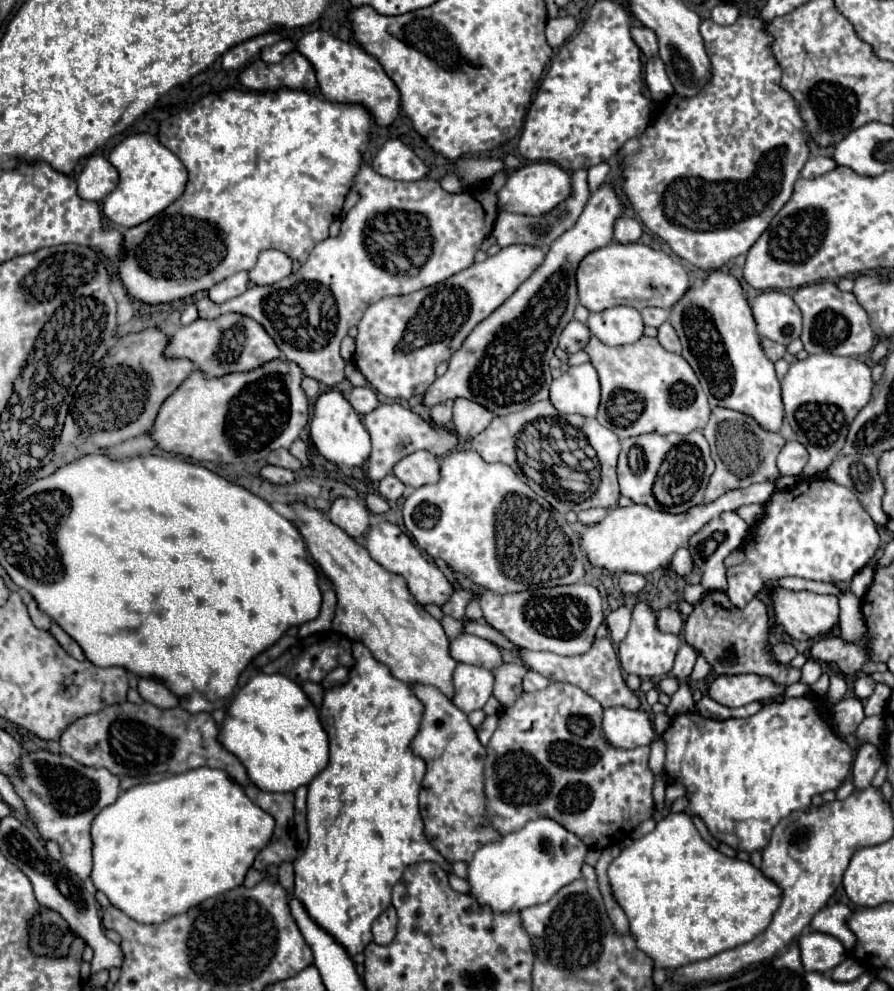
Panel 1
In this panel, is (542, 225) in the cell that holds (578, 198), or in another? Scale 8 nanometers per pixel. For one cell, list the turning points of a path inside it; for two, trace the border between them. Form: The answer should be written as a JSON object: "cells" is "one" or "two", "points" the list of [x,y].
{"cells":"one","points":[[566,221]]}

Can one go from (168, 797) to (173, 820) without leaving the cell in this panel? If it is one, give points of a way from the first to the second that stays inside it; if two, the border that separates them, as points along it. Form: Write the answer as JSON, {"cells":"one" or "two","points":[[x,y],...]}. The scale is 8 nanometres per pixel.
{"cells":"one","points":[[165,809]]}

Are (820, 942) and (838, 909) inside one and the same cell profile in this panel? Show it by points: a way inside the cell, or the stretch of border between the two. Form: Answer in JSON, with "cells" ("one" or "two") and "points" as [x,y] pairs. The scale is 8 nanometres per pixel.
{"cells":"two","points":[[815,932],[828,933],[828,935],[833,935],[834,937],[837,937],[842,942],[842,945],[847,949],[847,952],[849,954]]}

